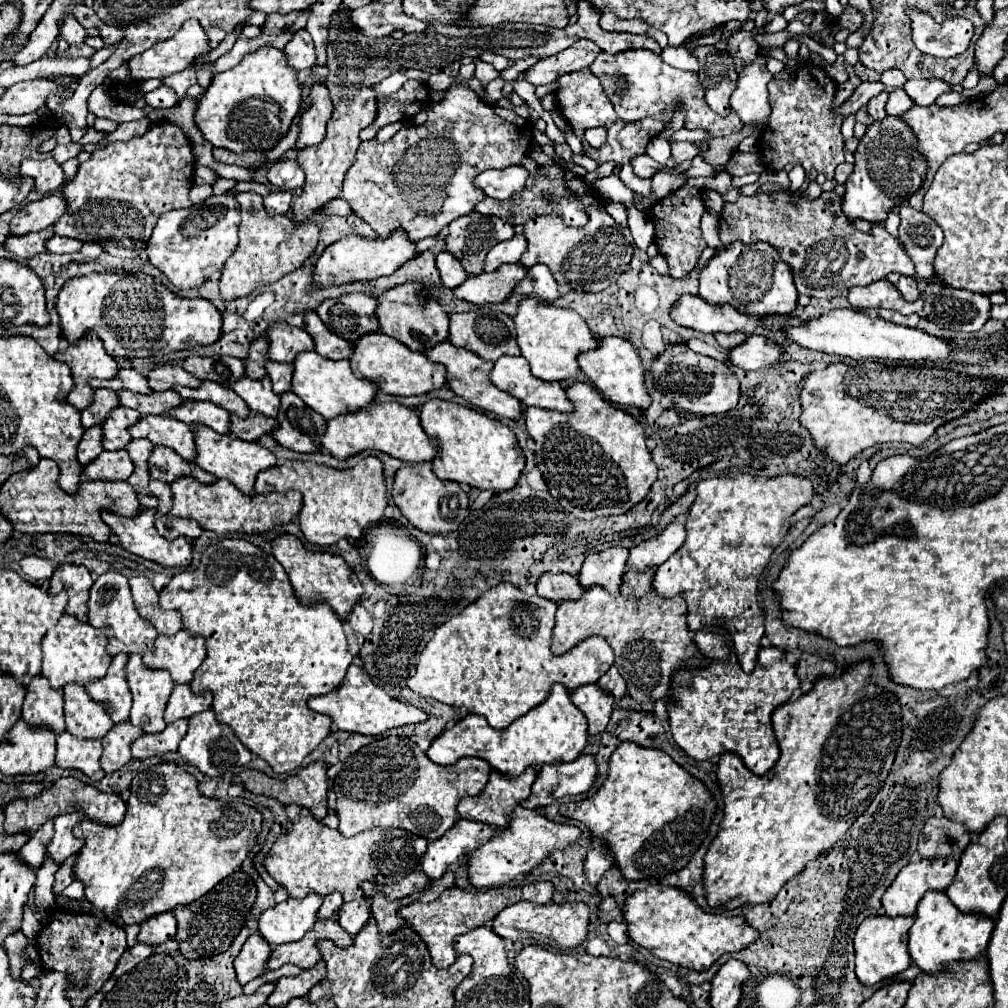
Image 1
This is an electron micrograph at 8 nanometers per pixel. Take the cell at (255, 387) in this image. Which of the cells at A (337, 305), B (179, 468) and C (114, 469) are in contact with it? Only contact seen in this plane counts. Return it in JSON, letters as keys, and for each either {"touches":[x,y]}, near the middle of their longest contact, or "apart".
{"A":"apart","B":"apart","C":"apart"}

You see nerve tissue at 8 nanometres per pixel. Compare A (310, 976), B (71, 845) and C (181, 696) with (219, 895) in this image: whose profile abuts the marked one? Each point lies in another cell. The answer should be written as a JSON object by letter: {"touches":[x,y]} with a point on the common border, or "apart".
{"A":"apart","B":"apart","C":"apart"}

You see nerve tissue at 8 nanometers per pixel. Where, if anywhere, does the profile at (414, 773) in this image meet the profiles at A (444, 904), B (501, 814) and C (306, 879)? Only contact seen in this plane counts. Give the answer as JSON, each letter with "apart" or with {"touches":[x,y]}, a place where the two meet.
{"A":"apart","B":{"touches":[472,796]},"C":{"touches":[384,829]}}

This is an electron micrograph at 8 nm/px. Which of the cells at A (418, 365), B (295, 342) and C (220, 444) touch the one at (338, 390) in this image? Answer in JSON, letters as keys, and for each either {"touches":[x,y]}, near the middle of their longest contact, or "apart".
{"A":{"touches":[362,377]},"B":{"touches":[302,352]},"C":"apart"}

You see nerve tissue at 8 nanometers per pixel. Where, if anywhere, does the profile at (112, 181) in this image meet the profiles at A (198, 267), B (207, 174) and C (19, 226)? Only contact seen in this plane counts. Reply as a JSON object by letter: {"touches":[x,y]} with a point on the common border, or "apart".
{"A":{"touches":[161,215]},"B":{"touches":[193,173]},"C":{"touches":[64,210]}}

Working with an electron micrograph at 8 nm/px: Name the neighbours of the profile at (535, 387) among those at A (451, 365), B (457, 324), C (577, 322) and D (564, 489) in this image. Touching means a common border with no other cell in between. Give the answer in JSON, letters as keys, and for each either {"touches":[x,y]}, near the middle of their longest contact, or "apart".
{"A":{"touches":[504,390]},"B":{"touches":[508,355]},"C":{"touches":[536,376]},"D":{"touches":[555,409]}}

